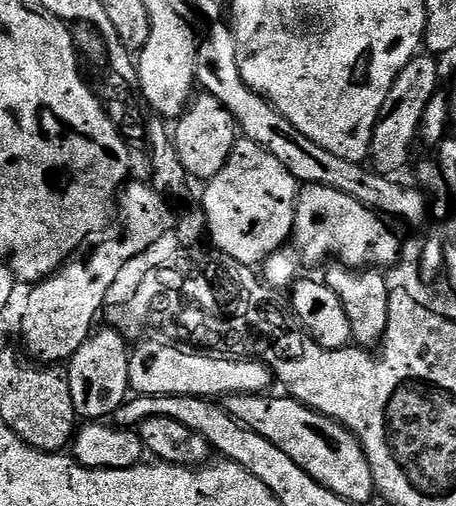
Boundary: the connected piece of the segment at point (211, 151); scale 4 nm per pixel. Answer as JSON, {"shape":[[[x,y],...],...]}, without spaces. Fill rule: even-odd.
{"shape":[[[206,91],[191,100],[183,115],[173,124],[173,143],[188,177],[208,182],[225,166],[237,141],[237,125],[233,114]]]}

